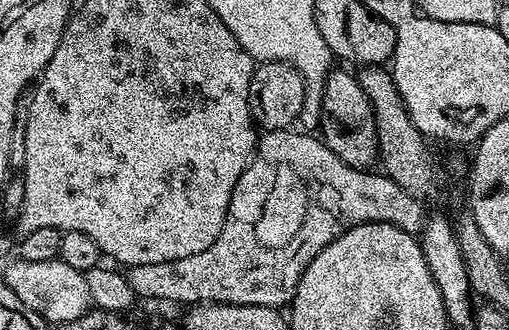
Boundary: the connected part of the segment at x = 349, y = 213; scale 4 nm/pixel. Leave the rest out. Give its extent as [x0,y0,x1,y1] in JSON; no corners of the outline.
[125,129,428,308]

